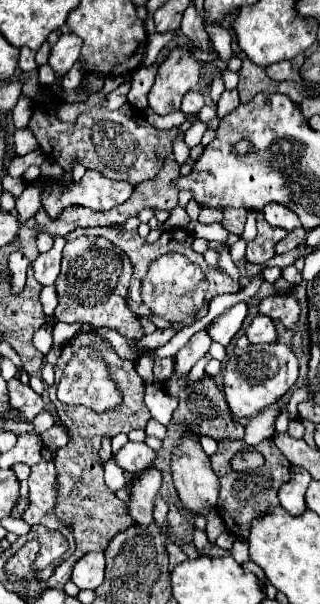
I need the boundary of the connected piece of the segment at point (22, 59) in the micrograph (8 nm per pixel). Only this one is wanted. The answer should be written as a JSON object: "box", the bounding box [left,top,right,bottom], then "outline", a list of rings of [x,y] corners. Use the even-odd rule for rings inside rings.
{"box":[19,46,37,72],"outline":[[[27,46],[21,48],[21,56],[19,56],[19,68],[23,72],[31,72],[31,70],[37,70],[37,64],[35,64],[35,52],[29,50]]]}

